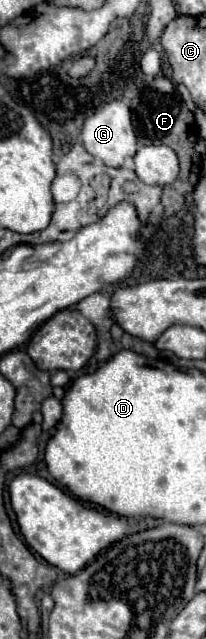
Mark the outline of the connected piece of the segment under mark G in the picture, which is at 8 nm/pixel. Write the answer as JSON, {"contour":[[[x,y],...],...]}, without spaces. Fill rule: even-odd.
{"contour":[[[121,101],[107,103],[97,113],[93,113],[91,117],[85,119],[81,139],[83,139],[83,147],[87,149],[87,153],[93,155],[95,159],[101,159],[107,167],[115,167],[115,169],[123,167],[125,159],[133,157],[137,151],[137,137],[135,137],[133,125],[131,125],[129,107],[125,107],[125,103],[121,103]]]}

